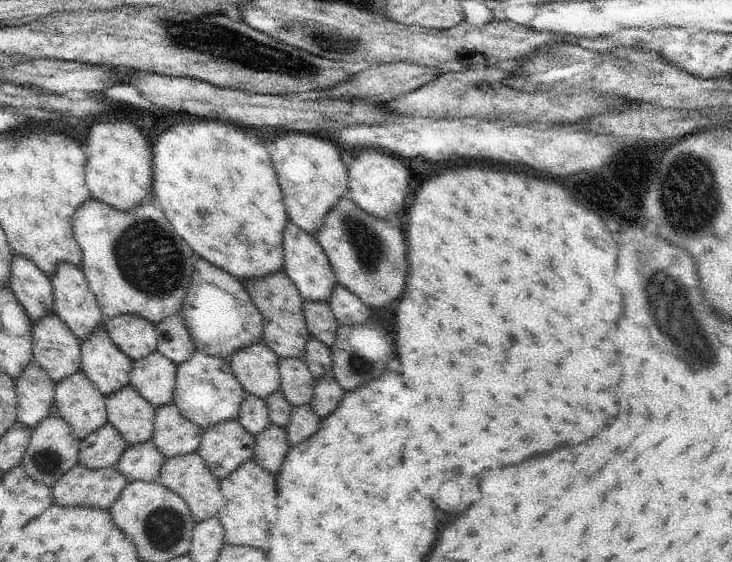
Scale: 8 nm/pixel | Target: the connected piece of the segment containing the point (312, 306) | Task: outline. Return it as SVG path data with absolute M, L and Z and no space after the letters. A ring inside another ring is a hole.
M305 300L303 307L305 323L311 336L331 348L335 342L339 322L334 316L329 302Z

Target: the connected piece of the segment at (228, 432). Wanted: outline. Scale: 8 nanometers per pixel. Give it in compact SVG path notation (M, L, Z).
M236 418L222 420L205 429L197 452L208 470L222 480L253 458L255 436Z

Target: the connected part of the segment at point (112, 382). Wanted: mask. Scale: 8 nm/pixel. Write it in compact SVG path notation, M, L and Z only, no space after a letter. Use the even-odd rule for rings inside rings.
M106 323L81 342L81 370L108 397L131 384L134 361L114 344Z

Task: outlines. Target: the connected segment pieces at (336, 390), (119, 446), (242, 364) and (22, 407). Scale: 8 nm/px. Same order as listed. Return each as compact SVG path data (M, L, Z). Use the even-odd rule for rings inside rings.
M332 371L316 380L311 403L321 419L326 418L330 412L334 412L334 409L338 408L344 392L345 390L341 384L338 384Z
M106 422L80 441L77 464L82 464L84 468L92 468L92 470L115 466L126 448L126 440L123 440L120 432L112 424Z
M263 341L234 352L227 361L245 392L266 400L280 388L279 357Z
M34 360L22 370L22 374L15 379L17 396L16 420L22 422L28 428L34 428L50 414L50 406L54 404L55 386L57 384L50 380L50 376L36 364Z

